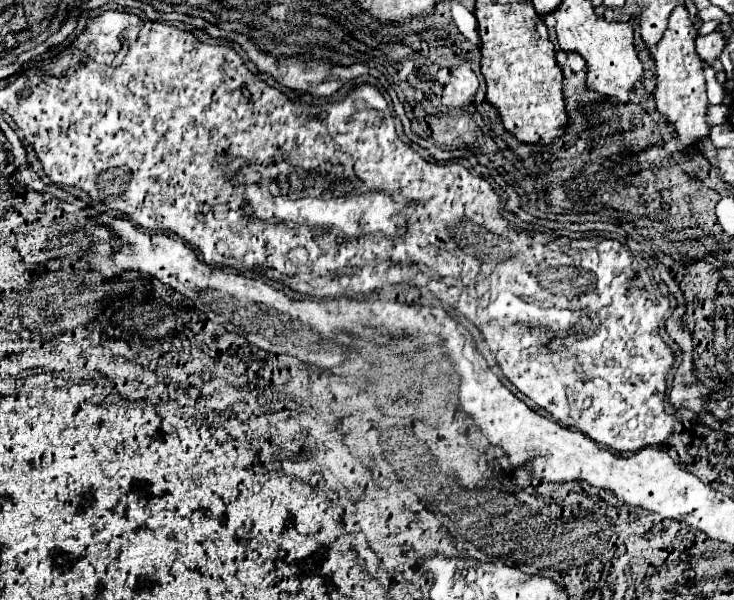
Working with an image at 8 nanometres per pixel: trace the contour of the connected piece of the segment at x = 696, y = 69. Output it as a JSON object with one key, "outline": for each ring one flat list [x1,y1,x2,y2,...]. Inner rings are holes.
{"outline":[[678,5,670,17,668,17,668,29,664,31,664,37,660,45,656,45,652,57,656,61,656,107,668,121,676,125,678,133,678,149,688,149,700,141,700,137,706,137,710,133,710,125,704,121,704,113,708,107,706,99,706,81,702,73,702,61,694,49,696,39,696,27,690,21,690,15,684,5]]}

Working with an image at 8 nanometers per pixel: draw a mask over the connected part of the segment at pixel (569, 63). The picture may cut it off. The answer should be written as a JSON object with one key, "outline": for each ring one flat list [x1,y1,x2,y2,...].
{"outline":[[558,51,556,53,556,61,562,69,570,69,570,71,582,71,586,65,584,65,584,59,578,55,578,53,568,53,568,51]]}

